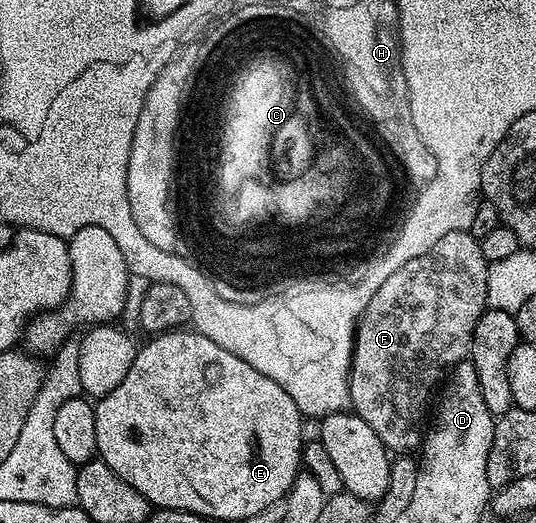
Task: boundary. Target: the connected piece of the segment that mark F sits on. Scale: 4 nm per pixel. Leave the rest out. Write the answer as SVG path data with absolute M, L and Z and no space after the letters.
M450 231L450 235L442 235L442 239L438 239L438 243L434 243L434 247L430 247L430 251L426 251L426 255L418 255L418 259L410 259L410 263L402 263L402 267L398 267L398 271L394 271L394 275L390 275L390 279L386 279L376 288L374 299L370 299L370 303L364 308L364 314L360 316L356 327L356 342L352 348L352 366L348 372L350 405L359 417L366 419L366 423L370 423L374 435L378 435L378 439L382 439L382 443L393 454L404 455L409 451L416 451L421 448L422 429L420 433L420 424L423 423L424 416L426 416L425 421L429 416L430 405L428 409L428 400L431 399L432 392L434 392L434 397L438 386L452 372L452 368L469 356L472 348L474 327L478 323L480 316L484 314L488 304L487 273L489 264L490 262L482 255L479 240L471 231Z

